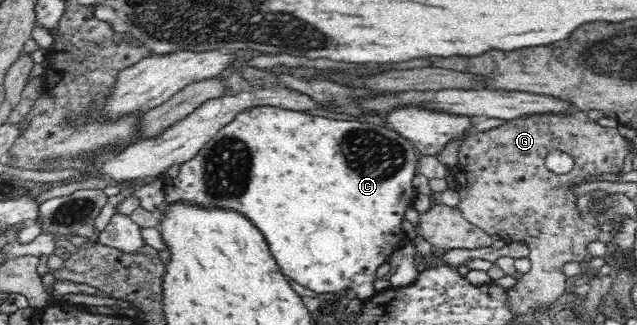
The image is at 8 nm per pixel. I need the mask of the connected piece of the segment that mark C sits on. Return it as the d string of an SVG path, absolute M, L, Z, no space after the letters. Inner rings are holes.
M254 106L239 111L239 114L229 124L223 125L223 128L202 147L202 150L193 159L180 165L179 174L174 180L165 180L167 198L165 198L164 205L177 199L183 199L199 205L239 210L263 232L273 259L286 277L293 278L301 286L310 288L318 294L339 291L349 286L353 288L360 299L367 299L376 292L373 282L379 278L376 274L377 267L386 266L396 244L407 238L401 230L400 224L405 208L412 206L415 195L418 193L412 186L411 180L418 171L419 158L418 150L407 138L387 126L381 126L381 124L359 122L359 120L331 120L331 118L283 110L279 107Z

